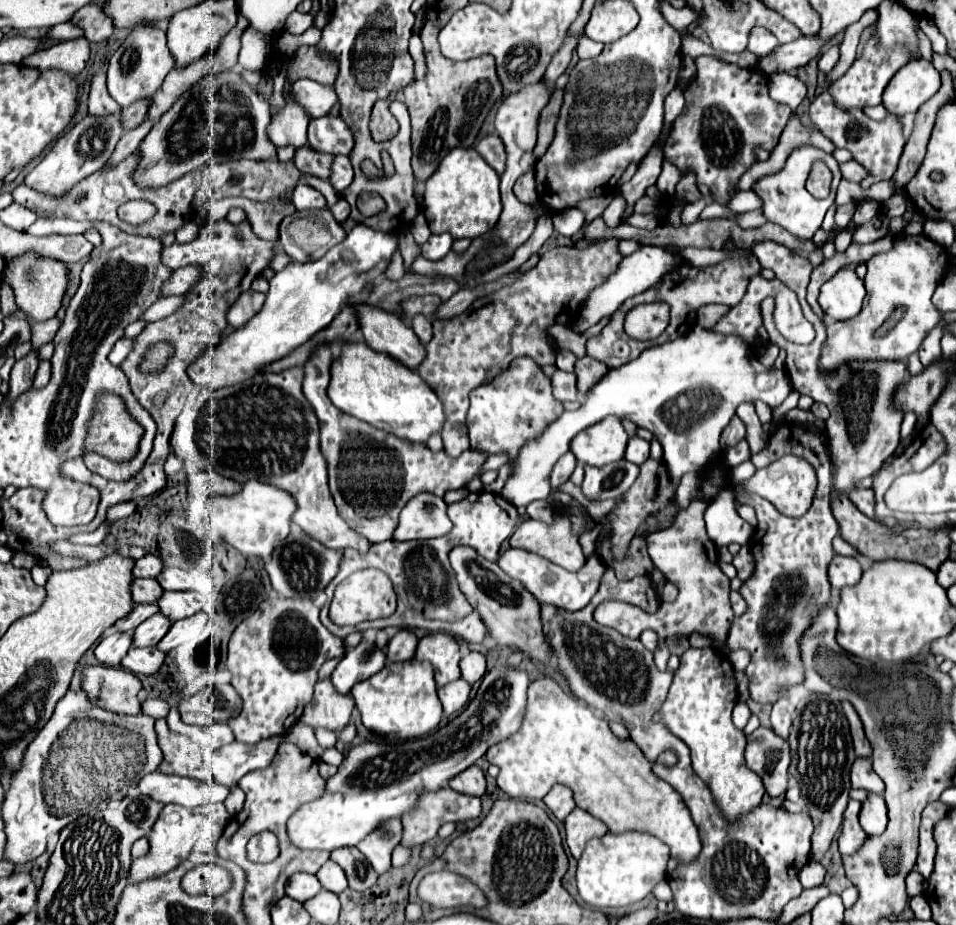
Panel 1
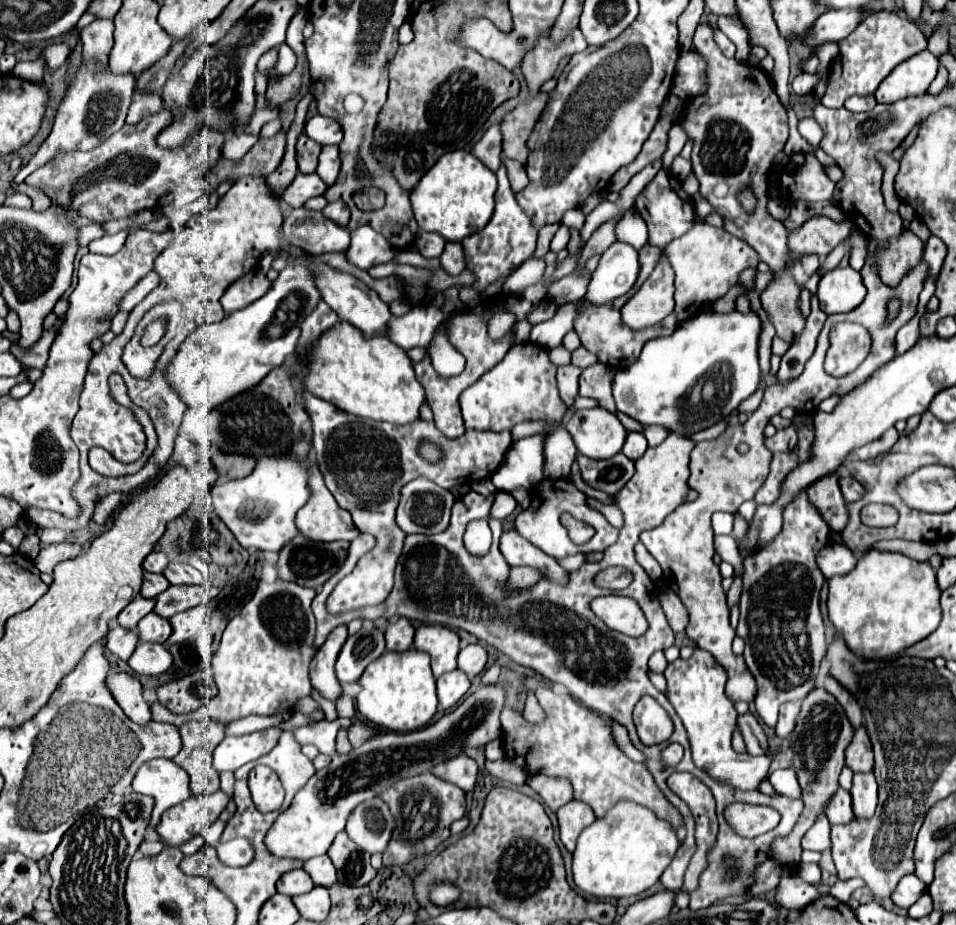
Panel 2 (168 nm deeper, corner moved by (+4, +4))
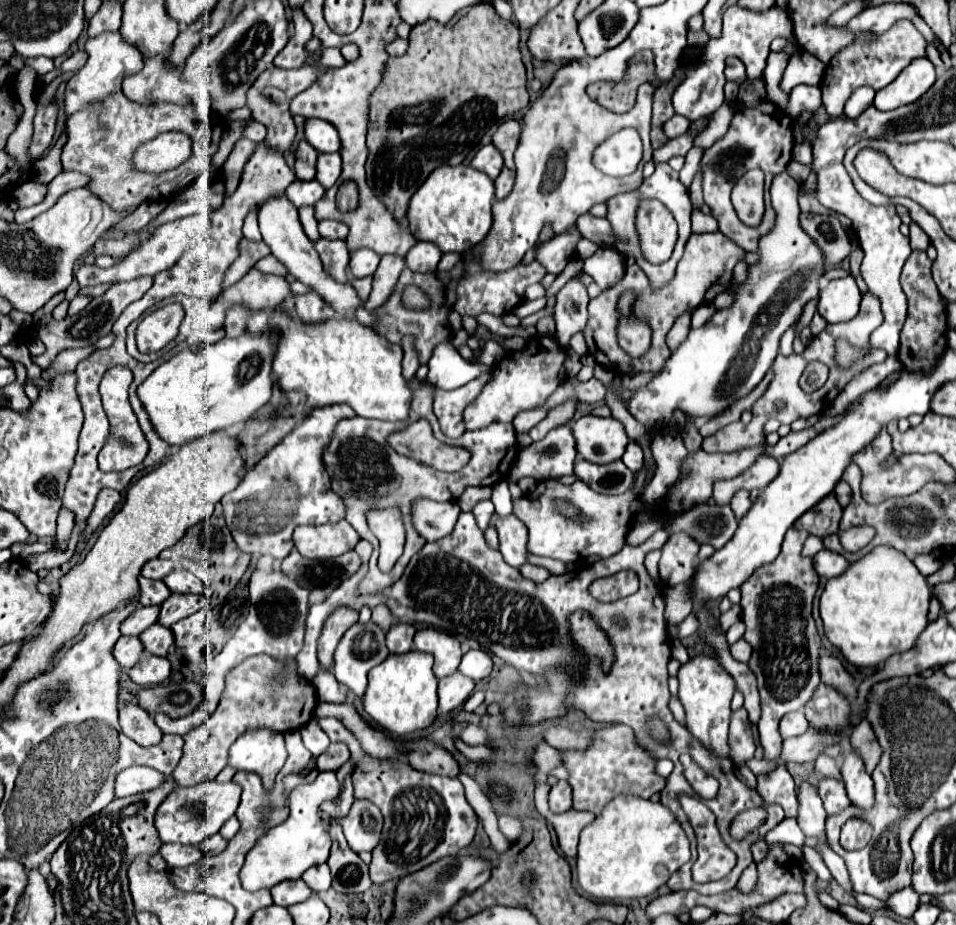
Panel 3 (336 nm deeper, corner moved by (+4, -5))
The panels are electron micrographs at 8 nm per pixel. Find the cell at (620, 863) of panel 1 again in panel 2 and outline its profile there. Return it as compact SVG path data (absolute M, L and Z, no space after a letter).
M620 801L606 813L606 817L596 819L594 825L580 833L572 863L574 883L586 895L596 899L634 897L660 879L676 849L678 839L668 823L658 819L648 807Z

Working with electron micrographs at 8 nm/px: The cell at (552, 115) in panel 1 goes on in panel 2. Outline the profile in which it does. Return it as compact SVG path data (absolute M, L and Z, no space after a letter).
M538 93L530 101L518 105L504 117L502 135L504 135L504 155L510 159L518 159L522 165L528 159L528 139L546 107L548 93Z

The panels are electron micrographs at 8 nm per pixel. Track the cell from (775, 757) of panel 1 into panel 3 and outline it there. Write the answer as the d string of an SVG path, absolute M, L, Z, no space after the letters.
M738 708L732 712L732 718L730 718L730 760L736 766L744 764L746 760L750 760L754 756L756 744L754 744L750 726L752 724L750 724L748 712L744 708Z

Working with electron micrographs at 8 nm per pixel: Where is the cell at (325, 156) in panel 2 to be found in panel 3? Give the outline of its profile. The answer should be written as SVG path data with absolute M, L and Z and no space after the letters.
M320 154L316 166L316 180L328 190L336 184L342 172L342 158L340 154Z

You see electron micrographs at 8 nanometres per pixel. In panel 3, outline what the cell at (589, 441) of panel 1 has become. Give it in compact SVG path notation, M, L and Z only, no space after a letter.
M588 414L572 424L572 432L578 454L594 464L608 464L622 458L628 444L624 426L614 418Z

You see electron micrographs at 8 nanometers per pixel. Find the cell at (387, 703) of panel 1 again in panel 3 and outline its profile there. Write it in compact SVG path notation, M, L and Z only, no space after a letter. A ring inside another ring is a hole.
M396 622L390 628L390 632L386 634L386 644L392 654L382 664L374 666L368 672L368 688L364 694L366 714L380 728L384 728L386 732L398 738L426 730L436 720L436 710L438 710L438 694L436 694L438 682L432 672L434 658L430 654L412 650L414 634L416 628L408 622ZM394 654L402 654L402 656L394 656Z

